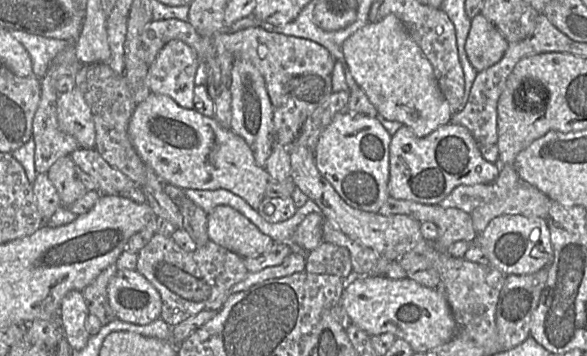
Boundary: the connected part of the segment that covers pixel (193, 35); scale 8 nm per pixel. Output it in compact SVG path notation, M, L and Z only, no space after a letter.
M172 18L152 20L145 26L138 56L150 65L162 47L171 40L180 40L189 45L200 61L229 52L233 57L250 61L259 70L272 104L275 145L288 148L297 139L307 117L333 92L332 71L336 61L325 47L309 39L269 32L261 27L249 27L240 31L225 28L212 35L201 35L188 21Z

